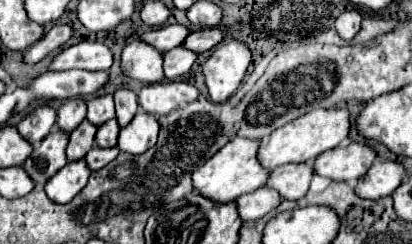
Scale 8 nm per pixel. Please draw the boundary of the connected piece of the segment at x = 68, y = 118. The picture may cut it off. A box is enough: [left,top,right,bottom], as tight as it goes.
[58,97,86,131]

